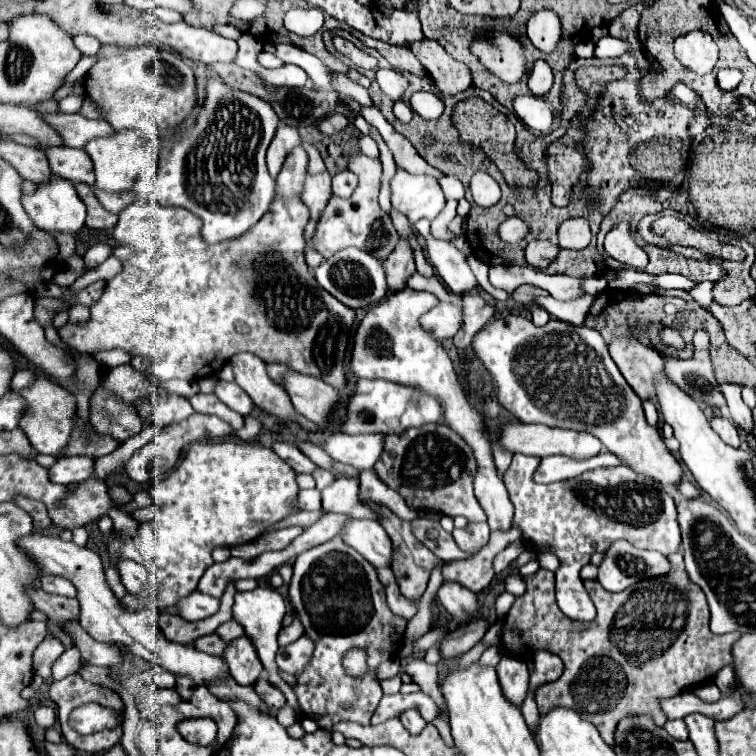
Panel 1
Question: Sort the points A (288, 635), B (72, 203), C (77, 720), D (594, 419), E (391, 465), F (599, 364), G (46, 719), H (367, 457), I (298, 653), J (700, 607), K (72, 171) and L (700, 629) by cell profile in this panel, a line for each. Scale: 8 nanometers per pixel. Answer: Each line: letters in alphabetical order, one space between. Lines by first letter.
A
B
C
D F
E
G
H
I
J L
K

